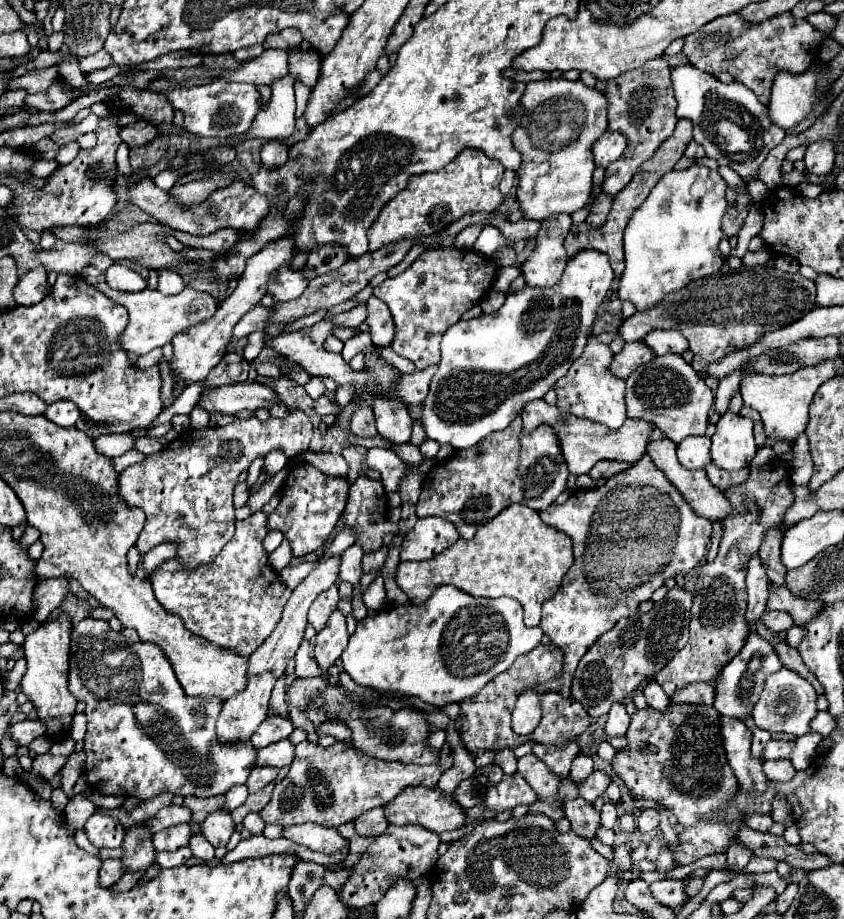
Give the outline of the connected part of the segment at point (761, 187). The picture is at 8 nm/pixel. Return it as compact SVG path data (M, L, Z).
M760 180L751 181L747 184L747 191L751 195L752 202L758 202L765 199L769 191L767 186Z

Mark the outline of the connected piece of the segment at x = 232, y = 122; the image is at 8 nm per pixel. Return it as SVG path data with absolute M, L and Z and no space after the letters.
M217 80L203 86L176 88L167 99L175 109L183 112L185 130L197 136L235 136L247 132L259 112L259 92L255 84Z

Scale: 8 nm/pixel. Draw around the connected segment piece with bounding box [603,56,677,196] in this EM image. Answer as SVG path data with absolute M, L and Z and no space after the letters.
M663 56L653 58L645 62L645 66L637 70L629 70L621 74L619 78L609 80L605 96L609 100L609 108L607 108L609 130L623 132L629 138L629 146L625 154L617 162L613 162L609 168L605 168L603 192L609 196L615 196L631 182L639 166L645 160L649 160L655 154L655 150L673 134L675 124L677 124L677 116L675 116L677 102L675 102L673 88L671 88L669 66Z

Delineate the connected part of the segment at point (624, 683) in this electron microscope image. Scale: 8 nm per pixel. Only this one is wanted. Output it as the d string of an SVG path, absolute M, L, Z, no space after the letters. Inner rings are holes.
M673 588L667 592L665 600L653 606L653 610L617 622L617 626L603 634L581 658L573 676L571 696L581 702L593 718L607 714L613 702L627 702L645 680L651 680L687 644L689 610L691 592Z

